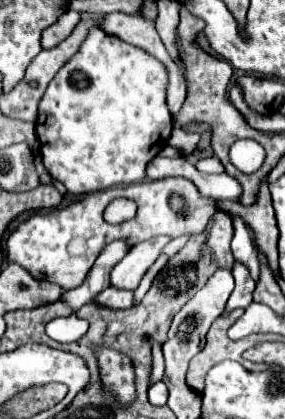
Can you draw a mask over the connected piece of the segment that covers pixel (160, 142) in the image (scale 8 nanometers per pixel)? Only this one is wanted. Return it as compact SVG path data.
M93 27L79 51L57 71L39 103L37 137L43 143L41 153L47 171L65 185L67 193L105 191L115 185L143 181L147 163L167 145L173 129L165 89L167 71L155 57Z

